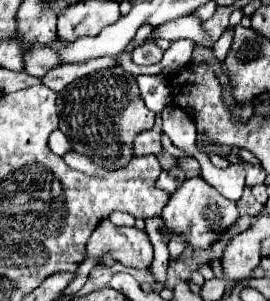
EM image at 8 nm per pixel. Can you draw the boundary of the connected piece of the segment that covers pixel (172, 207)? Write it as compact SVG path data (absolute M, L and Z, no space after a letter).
M191 177L185 179L175 193L171 193L165 209L163 209L163 219L165 225L169 227L171 235L181 233L187 243L191 243L195 249L205 249L209 247L229 225L233 225L239 217L239 211L233 201L225 199L215 187L211 187L205 179L201 177Z

